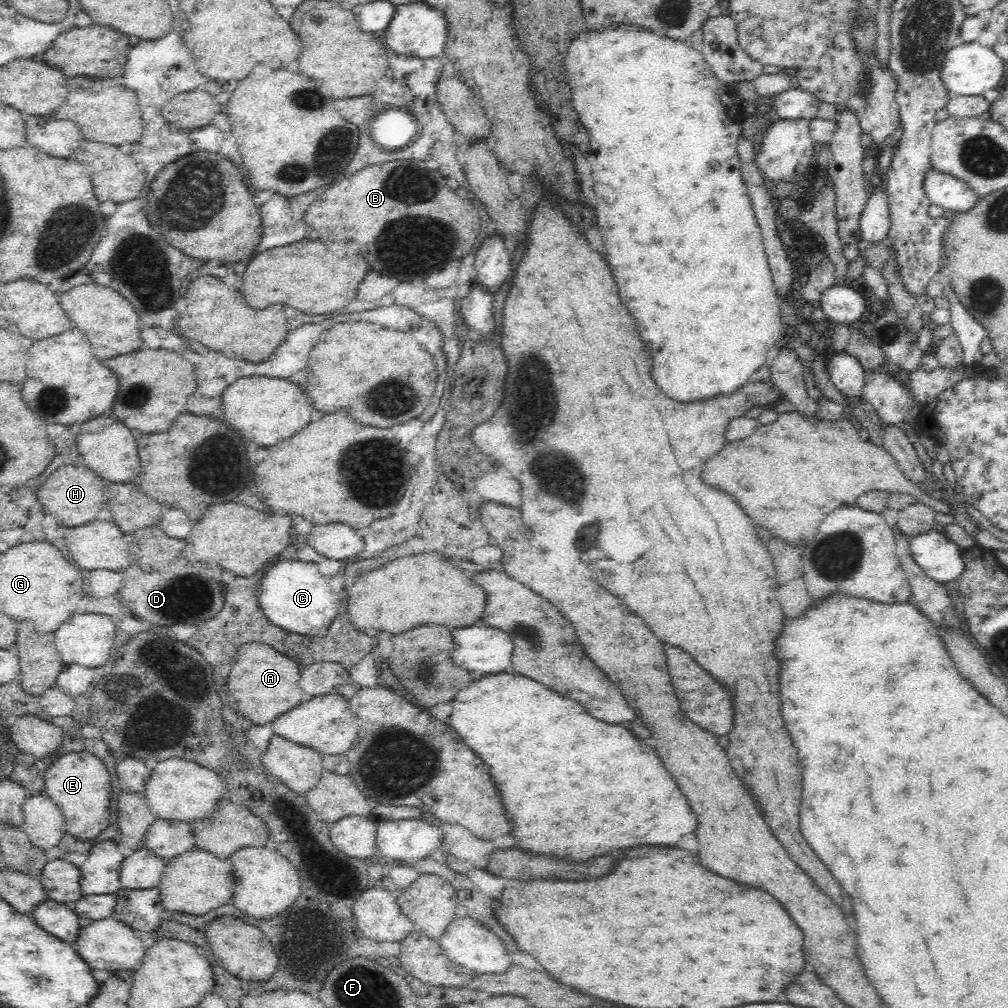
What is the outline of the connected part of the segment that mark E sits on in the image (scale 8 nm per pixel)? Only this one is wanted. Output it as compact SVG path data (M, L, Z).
M72 751L55 760L44 775L44 794L54 801L65 820L64 832L87 841L95 839L108 828L110 820L110 773L105 764L86 751Z

